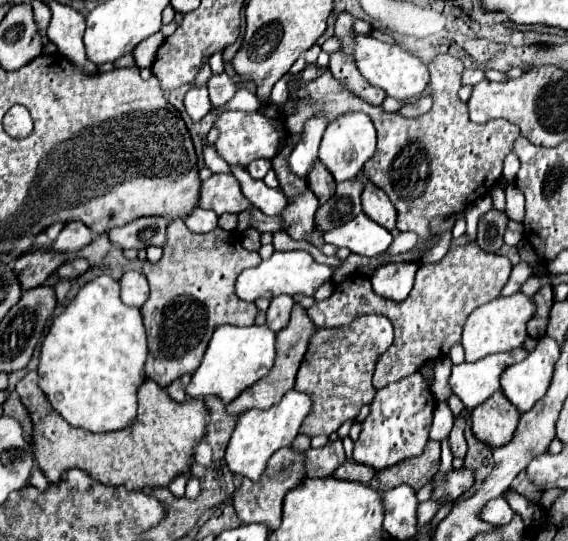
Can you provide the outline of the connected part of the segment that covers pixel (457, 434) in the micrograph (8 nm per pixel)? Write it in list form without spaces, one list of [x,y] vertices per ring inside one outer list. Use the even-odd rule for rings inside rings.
[[[457,416],[455,424],[453,424],[453,430],[449,434],[449,446],[451,446],[453,456],[457,456],[457,458],[465,458],[465,452],[467,452],[467,442],[463,438],[463,428],[465,428],[465,420],[461,416]]]

